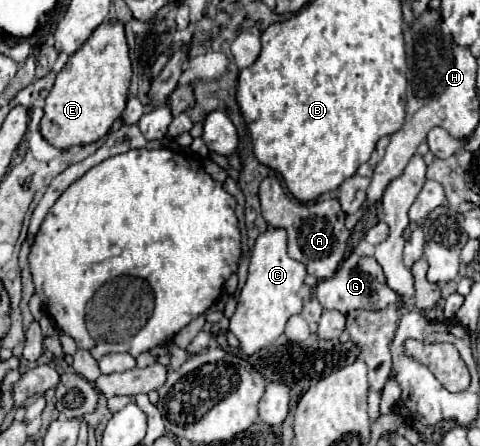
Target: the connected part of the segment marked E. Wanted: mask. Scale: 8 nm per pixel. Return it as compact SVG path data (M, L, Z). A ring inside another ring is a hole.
M118 22L100 24L86 44L68 58L56 76L44 104L44 118L40 122L44 140L60 150L68 150L70 146L92 144L102 138L126 108L130 78L132 66L124 26Z

